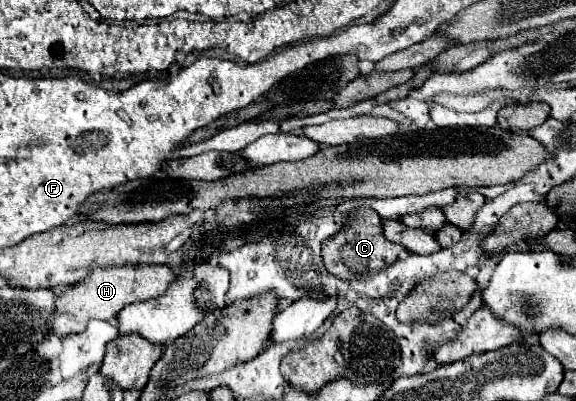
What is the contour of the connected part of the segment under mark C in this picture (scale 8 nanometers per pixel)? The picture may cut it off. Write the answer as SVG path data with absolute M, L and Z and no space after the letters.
M372 209L352 211L350 221L344 225L344 229L338 235L334 235L332 239L324 241L324 245L322 245L322 257L324 257L326 269L336 279L342 279L342 281L356 281L356 279L374 277L388 265L392 265L400 257L402 251L404 251L402 245L396 245L384 237L382 219Z

